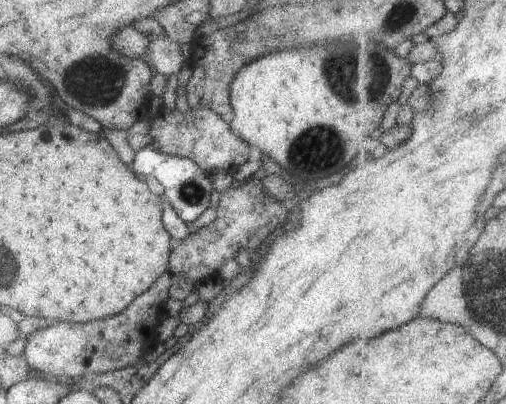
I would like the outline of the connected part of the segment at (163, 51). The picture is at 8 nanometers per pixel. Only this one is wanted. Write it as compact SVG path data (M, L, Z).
M150 36L148 40L146 62L165 77L170 74L178 75L180 67L184 64L184 58L180 55L180 45L168 40L166 36Z

